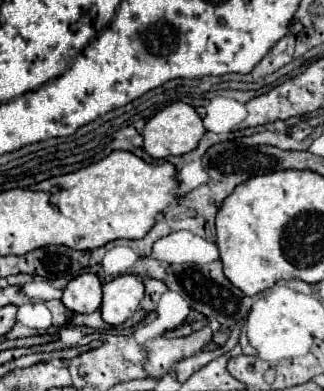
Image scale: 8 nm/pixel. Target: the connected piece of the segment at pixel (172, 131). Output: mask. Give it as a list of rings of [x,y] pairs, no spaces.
[[[175,102],[145,124],[143,150],[157,160],[167,156],[183,156],[197,148],[203,134],[205,128],[195,108],[185,102]]]

